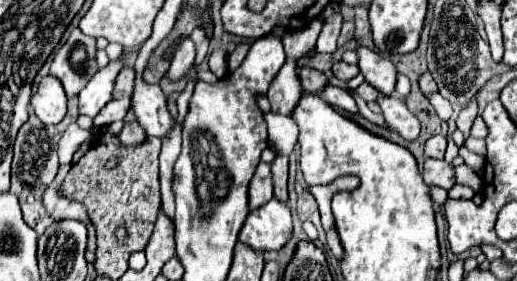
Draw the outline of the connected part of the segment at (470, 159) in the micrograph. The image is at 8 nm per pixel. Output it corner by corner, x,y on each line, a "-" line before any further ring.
464,145
460,147
460,157
464,159
464,163
466,163
468,167
472,167
472,171
480,171
480,169
484,167
484,157
480,157
480,155
476,155
476,153
470,153

